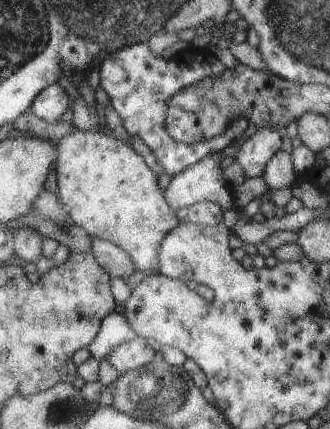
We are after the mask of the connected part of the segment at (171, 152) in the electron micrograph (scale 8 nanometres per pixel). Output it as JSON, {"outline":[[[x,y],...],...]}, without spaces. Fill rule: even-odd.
{"outline":[[[142,43],[110,56],[101,65],[101,71],[96,75],[96,80],[108,93],[112,106],[123,120],[127,132],[150,148],[152,154],[156,154],[156,160],[166,168],[166,173],[174,178],[195,167],[196,164],[205,160],[207,155],[226,150],[236,140],[244,140],[251,132],[250,119],[244,116],[240,120],[234,120],[228,132],[216,136],[214,140],[204,140],[200,144],[180,144],[168,132],[166,118],[168,118],[170,102],[174,100],[174,96],[192,84],[200,84],[206,78],[216,78],[224,72],[226,72],[226,66],[216,56],[213,47],[207,46],[205,49],[188,47],[180,54],[168,59],[158,58],[156,52],[150,48],[150,44]]]}

